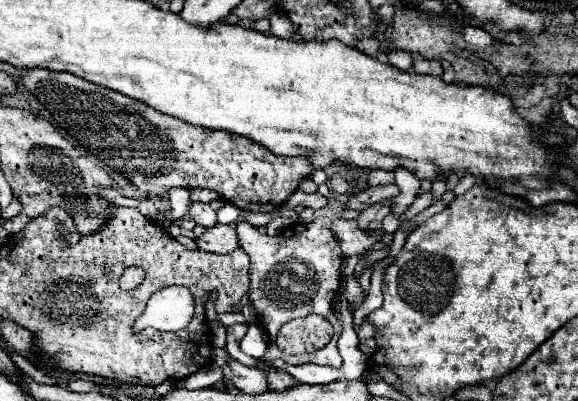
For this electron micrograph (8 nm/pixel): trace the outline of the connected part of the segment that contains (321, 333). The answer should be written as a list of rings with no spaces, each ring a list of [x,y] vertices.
[[[309,314],[305,318],[297,318],[287,322],[277,336],[277,346],[285,354],[301,354],[309,350],[323,348],[333,338],[333,326],[317,316]]]

